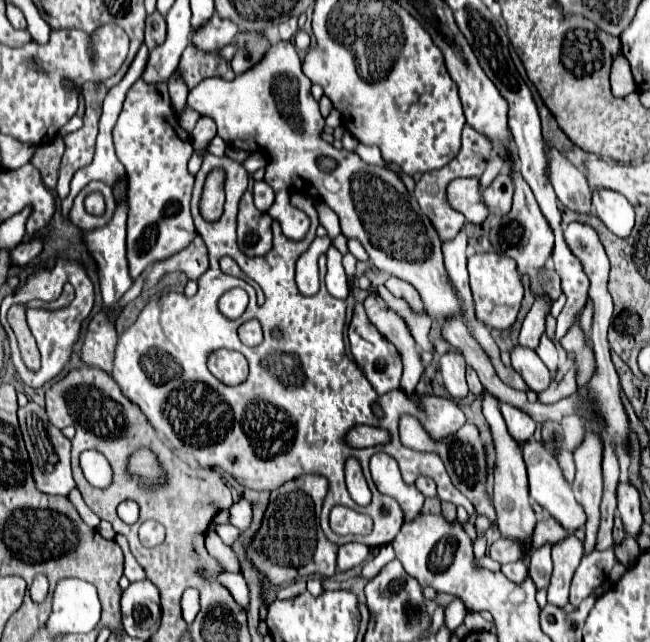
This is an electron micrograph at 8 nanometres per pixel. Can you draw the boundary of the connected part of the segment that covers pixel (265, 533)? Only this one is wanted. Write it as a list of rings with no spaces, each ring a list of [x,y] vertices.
[[[324,476],[296,478],[270,494],[270,506],[264,516],[264,524],[248,548],[248,558],[264,572],[272,584],[290,582],[294,578],[308,578],[314,572],[332,576],[336,570],[338,546],[330,542],[320,524],[314,528],[314,510],[322,510],[322,502],[328,494],[328,480]]]

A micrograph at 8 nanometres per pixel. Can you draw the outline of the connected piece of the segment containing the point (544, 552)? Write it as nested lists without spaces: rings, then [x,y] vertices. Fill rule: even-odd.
[[[540,548],[540,552],[532,552],[528,574],[530,574],[532,582],[536,584],[536,590],[548,588],[548,582],[550,582],[550,576],[552,576],[550,548]]]

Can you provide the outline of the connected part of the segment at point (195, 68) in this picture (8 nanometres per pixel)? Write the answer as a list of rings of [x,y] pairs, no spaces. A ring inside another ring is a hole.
[[[188,44],[184,50],[180,64],[180,72],[184,72],[184,82],[188,88],[194,88],[198,82],[202,82],[208,76],[220,76],[224,80],[234,78],[234,70],[230,68],[230,62],[220,56],[220,52],[204,52],[198,50],[194,44]]]

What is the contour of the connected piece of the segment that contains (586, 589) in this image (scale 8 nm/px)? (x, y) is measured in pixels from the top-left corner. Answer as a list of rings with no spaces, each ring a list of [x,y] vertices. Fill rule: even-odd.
[[[610,548],[604,552],[596,550],[586,554],[570,586],[570,604],[580,606],[580,602],[592,594],[592,588],[596,588],[596,584],[602,584],[606,580],[606,574],[612,570],[614,562],[616,562],[616,556]]]

